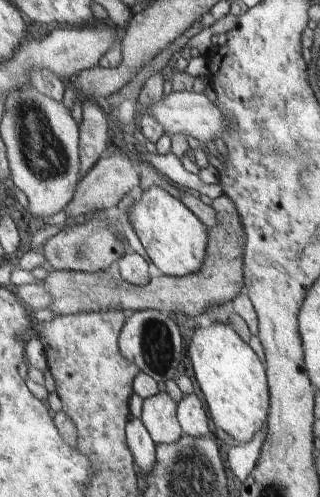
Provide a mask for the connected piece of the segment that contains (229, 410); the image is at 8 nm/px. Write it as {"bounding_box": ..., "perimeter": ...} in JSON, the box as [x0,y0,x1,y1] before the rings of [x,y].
{"bounding_box":[187,321,269,442],"perimeter":[[[213,321],[206,328],[195,328],[187,350],[215,425],[236,442],[250,441],[265,426],[269,394],[264,368],[254,350],[244,344],[241,336],[228,323]]]}

